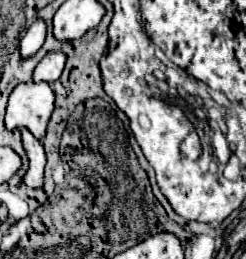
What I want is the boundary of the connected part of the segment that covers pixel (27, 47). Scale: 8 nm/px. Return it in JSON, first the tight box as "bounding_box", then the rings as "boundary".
{"bounding_box":[20,18,46,58],"boundary":[[[38,18],[38,20],[34,20],[34,24],[26,30],[26,34],[24,34],[22,42],[20,42],[20,54],[22,54],[24,58],[34,56],[34,54],[42,48],[44,38],[46,38],[46,24],[44,24],[44,20]]]}

